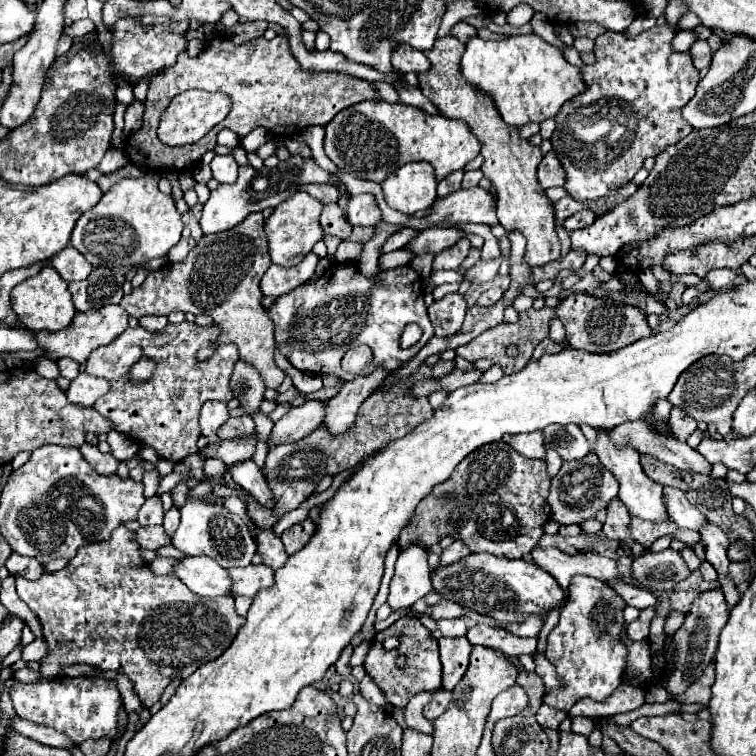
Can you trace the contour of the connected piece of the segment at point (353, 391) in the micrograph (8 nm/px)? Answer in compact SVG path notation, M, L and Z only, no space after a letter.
M384 368L372 372L370 376L356 376L352 382L344 382L340 392L326 402L326 418L324 424L332 434L346 432L356 418L360 404L372 396L372 392L386 380Z

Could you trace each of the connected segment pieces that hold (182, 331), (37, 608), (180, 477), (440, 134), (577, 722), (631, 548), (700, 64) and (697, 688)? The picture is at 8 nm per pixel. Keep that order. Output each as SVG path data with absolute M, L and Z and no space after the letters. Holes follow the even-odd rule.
M190 322L168 324L160 332L148 332L140 326L128 328L116 342L94 350L86 360L88 374L110 382L108 394L104 394L94 408L108 418L118 432L152 446L162 458L180 462L188 454L198 452L196 440L200 438L200 408L208 400L230 400L228 384L234 364L238 362L238 348L234 344L218 346L210 362L196 360L196 352L210 346L218 334L218 324L202 328ZM142 356L152 358L156 362L156 370L148 382L132 384L128 380L128 372Z
M118 526L108 542L82 546L66 568L54 574L44 572L38 580L16 578L18 596L40 618L44 640L48 644L48 652L40 660L40 680L54 680L60 676L60 668L70 664L116 670L118 674L130 678L142 706L152 708L174 678L188 678L208 660L218 658L232 644L242 624L246 624L246 620L234 610L234 598L220 596L214 600L202 600L198 594L190 592L178 576L156 576L142 558L140 550L142 548L138 540L134 540L134 532L126 526Z
M172 472L168 476L162 476L160 478L160 488L158 488L158 494L156 496L162 496L162 492L172 490L176 484L180 484L180 482L188 480L188 478L190 478L190 474L178 474L178 472Z
M384 100L354 104L352 108L338 112L324 130L326 156L344 172L378 184L384 182L388 170L396 170L402 164L416 160L432 164L436 178L442 180L456 170L464 170L464 166L480 154L480 142L462 120L432 116L418 108L388 104Z
M574 717L572 718L572 732L589 736L595 729L593 720L588 717Z
M618 496L614 500L610 500L610 504L606 506L606 522L604 522L604 536L606 538L614 538L618 540L620 544L626 544L628 552L632 556L636 554L642 554L644 548L640 544L636 544L634 540L630 540L630 514L626 512L626 506L618 500Z
M696 40L696 42L692 44L692 48L690 48L690 54L692 54L694 66L696 66L698 70L706 68L706 66L710 64L710 60L712 60L712 50L710 50L710 46L708 46L706 40Z
M706 666L702 678L698 678L694 684L690 684L690 688L682 694L676 696L674 700L680 704L702 704L706 706L710 700L710 686L714 684L714 666Z

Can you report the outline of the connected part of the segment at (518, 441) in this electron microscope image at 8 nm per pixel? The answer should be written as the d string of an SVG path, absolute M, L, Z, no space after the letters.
M530 432L530 434L514 434L514 436L504 436L502 438L506 444L516 448L520 454L526 458L534 460L546 460L546 448L542 442L542 432Z

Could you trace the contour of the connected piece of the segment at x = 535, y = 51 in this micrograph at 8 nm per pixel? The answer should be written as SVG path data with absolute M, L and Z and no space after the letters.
M536 34L510 36L500 42L488 42L480 36L470 38L462 56L462 74L472 86L488 92L502 120L516 128L528 122L540 124L546 118L554 118L564 102L586 90L580 70L568 64L556 46L544 42Z

